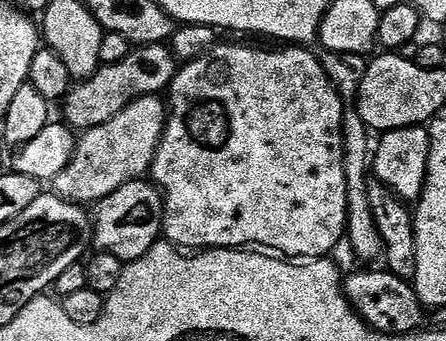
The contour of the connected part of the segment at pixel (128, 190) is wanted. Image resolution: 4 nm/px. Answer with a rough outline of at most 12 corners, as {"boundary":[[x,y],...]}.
{"boundary":[[128,181],[96,202],[92,244],[122,263],[162,236],[163,194]]}

